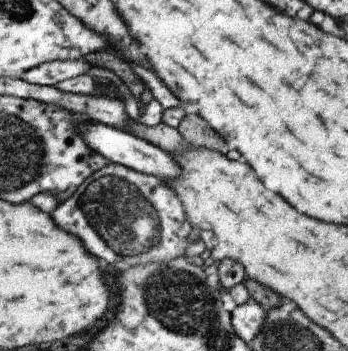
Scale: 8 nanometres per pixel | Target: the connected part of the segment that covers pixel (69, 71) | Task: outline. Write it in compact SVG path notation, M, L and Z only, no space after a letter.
M80 59L77 61L48 61L27 70L22 79L33 85L55 87L63 80L84 75L90 67L93 66Z

